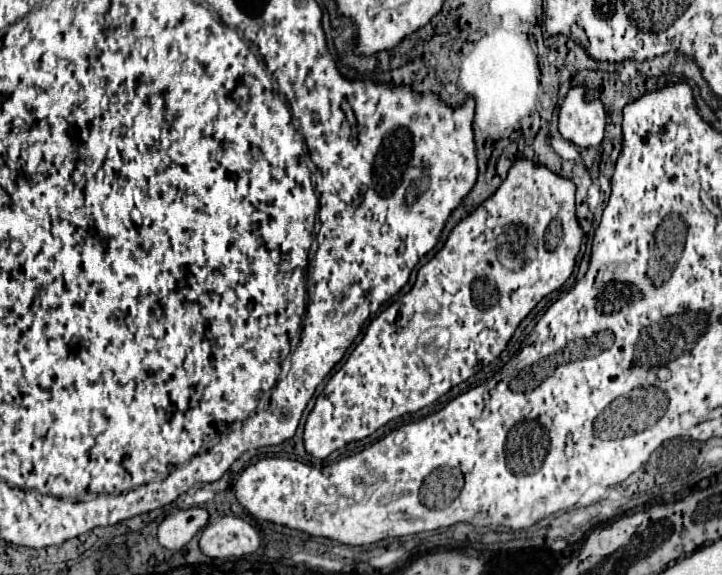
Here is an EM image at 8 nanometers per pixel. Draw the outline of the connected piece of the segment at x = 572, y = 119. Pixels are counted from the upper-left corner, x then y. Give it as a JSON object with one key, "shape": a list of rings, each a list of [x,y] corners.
{"shape":[[[582,83],[570,87],[558,107],[560,135],[578,147],[594,147],[604,137],[604,125],[606,113],[602,101],[586,99],[586,87]]]}

